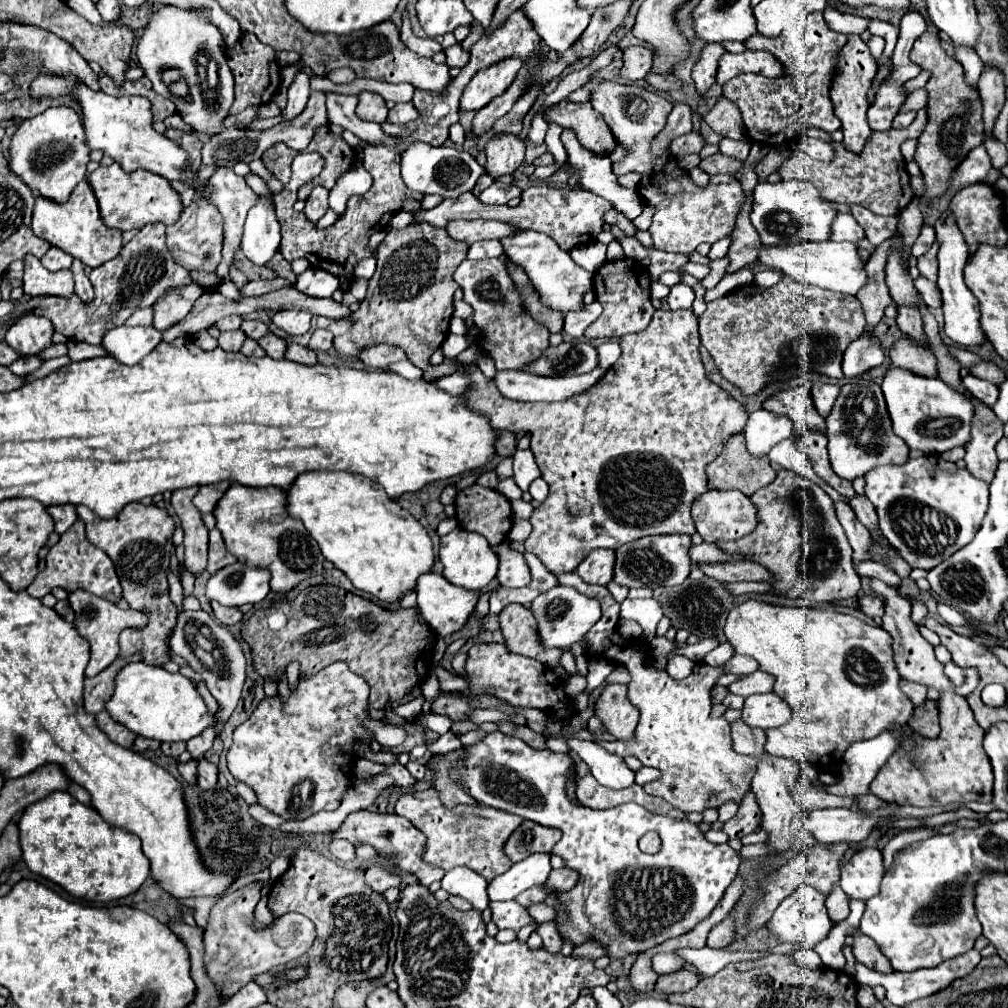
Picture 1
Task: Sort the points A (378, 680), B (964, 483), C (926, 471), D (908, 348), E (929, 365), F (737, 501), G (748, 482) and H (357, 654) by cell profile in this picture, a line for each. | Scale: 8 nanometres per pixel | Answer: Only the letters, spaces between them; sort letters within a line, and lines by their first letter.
A H
B C
D E
F
G

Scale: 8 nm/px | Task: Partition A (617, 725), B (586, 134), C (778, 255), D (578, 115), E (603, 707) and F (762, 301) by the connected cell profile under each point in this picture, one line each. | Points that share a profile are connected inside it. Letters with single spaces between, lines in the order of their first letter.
A E
B D
C
F

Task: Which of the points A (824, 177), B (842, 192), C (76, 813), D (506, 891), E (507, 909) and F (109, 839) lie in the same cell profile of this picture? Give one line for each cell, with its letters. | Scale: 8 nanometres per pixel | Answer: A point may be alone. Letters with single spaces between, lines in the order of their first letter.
A B
C F
D
E

